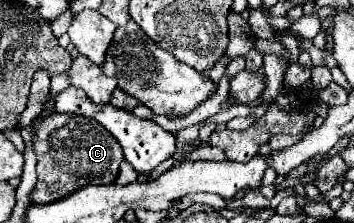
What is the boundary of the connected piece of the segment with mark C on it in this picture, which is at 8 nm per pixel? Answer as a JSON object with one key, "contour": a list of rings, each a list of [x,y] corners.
{"contour":[[[50,114],[48,118],[40,120],[34,136],[34,152],[40,164],[40,194],[32,194],[34,204],[56,202],[80,186],[114,184],[124,160],[120,144],[116,138],[112,138],[112,134],[108,134],[108,130],[104,130],[104,126],[76,114]]]}

